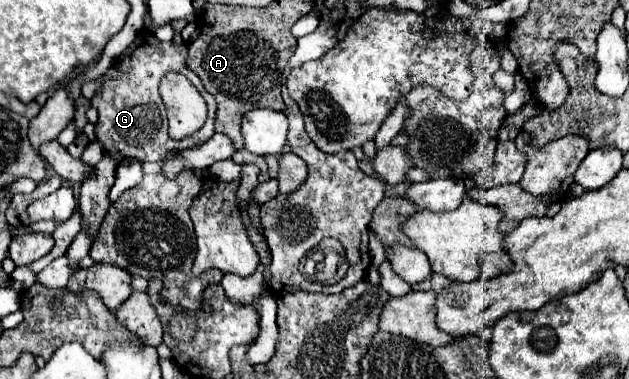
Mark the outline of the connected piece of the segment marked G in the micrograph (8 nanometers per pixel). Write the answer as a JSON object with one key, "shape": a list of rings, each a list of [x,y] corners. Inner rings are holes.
{"shape":[[[142,30],[136,40],[122,52],[114,64],[108,70],[108,80],[104,80],[104,86],[96,94],[96,98],[90,100],[90,104],[100,112],[100,118],[96,122],[94,134],[96,142],[102,144],[104,154],[112,156],[112,160],[124,160],[124,158],[138,158],[142,162],[158,162],[166,158],[172,150],[184,150],[192,148],[196,144],[202,144],[202,140],[208,140],[214,134],[214,116],[216,116],[216,102],[212,94],[208,94],[200,82],[200,78],[188,68],[186,64],[188,46],[176,44],[176,42],[160,42],[156,36],[148,30]],[[166,72],[180,72],[184,74],[204,96],[208,104],[208,118],[204,126],[188,136],[186,140],[172,140],[168,136],[168,120],[166,120],[166,108],[162,104],[158,84],[160,78]]]}

